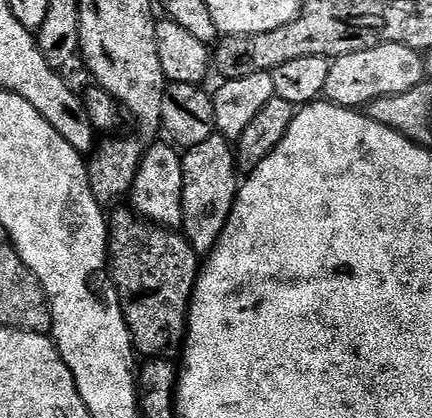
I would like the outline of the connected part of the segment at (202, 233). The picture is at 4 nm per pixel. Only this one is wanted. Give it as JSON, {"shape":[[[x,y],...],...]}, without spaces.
{"shape":[[[213,134],[199,146],[187,149],[182,159],[182,235],[198,254],[207,254],[218,242],[236,205],[238,169],[233,145],[225,136]]]}

